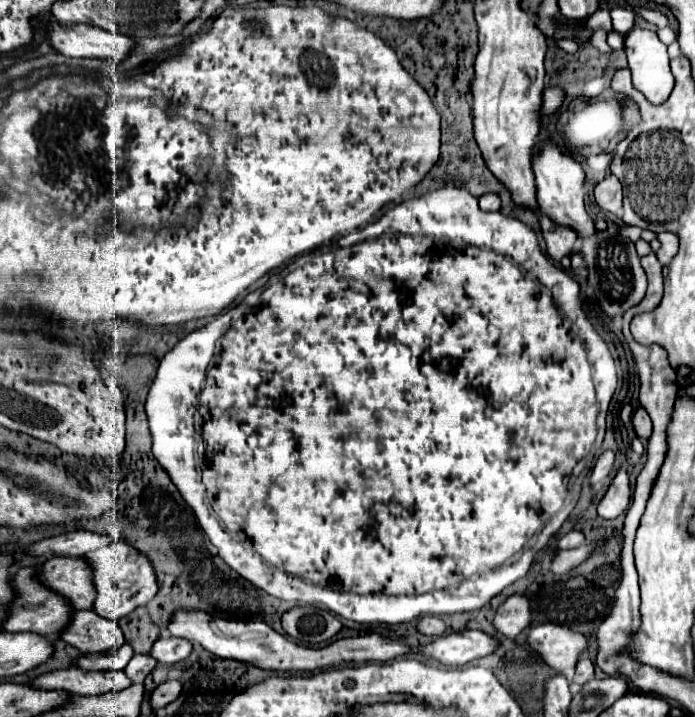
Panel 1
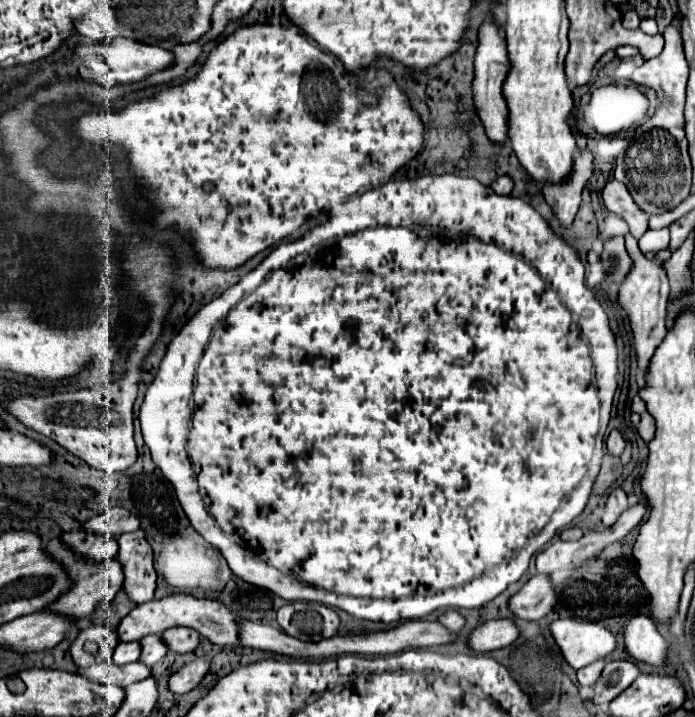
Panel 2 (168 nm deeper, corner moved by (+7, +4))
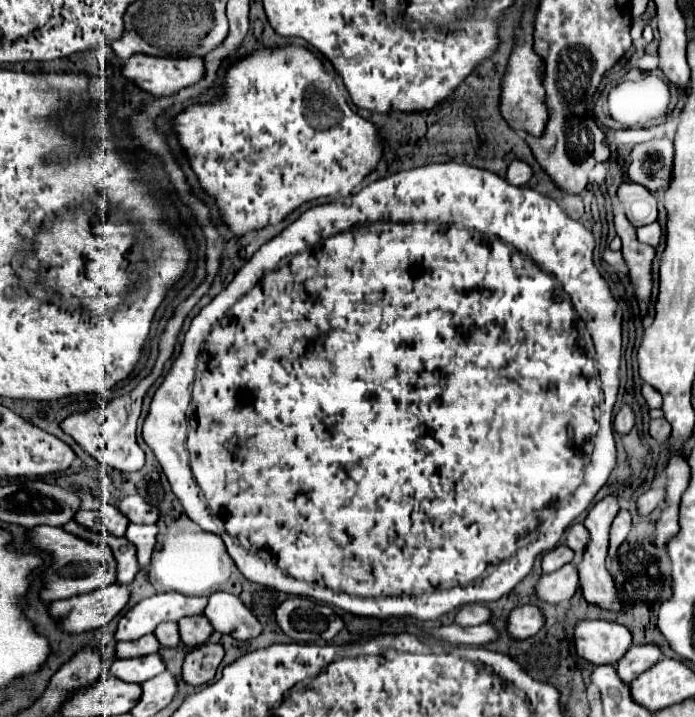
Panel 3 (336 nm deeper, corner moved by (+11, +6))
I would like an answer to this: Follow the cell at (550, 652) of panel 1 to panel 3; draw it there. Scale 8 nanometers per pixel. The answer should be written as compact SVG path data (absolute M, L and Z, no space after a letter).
M578 621L574 627L576 655L592 665L616 663L632 645L630 631L610 621Z

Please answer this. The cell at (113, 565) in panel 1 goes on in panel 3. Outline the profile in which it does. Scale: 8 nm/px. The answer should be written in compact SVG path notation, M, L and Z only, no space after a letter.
M130 523L126 529L124 537L136 547L136 559L138 559L140 571L148 571L150 555L152 555L154 543L156 543L156 533L158 533L156 525L134 525L134 523Z

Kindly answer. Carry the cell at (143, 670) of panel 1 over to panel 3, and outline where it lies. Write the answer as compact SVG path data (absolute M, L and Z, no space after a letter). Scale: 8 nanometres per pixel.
M160 623L156 629L154 629L154 635L160 643L160 647L176 647L180 643L180 635L178 635L178 629L176 629L176 623Z

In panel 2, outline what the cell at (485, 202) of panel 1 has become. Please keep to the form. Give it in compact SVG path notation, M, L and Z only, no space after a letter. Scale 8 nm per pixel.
M508 175L498 177L498 179L492 183L492 189L494 189L496 193L500 193L500 195L508 195L508 193L514 189L514 181L512 181L512 177L508 177Z

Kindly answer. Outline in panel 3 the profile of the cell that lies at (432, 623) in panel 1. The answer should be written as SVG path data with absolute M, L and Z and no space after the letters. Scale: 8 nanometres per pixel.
M464 605L458 609L456 617L454 617L454 623L456 625L482 625L490 619L490 611L482 605Z

